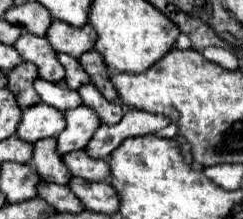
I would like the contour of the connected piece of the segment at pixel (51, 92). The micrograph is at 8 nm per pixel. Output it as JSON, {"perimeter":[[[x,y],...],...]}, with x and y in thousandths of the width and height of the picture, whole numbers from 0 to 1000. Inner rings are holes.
{"perimeter":[[[152,361],[144,406],[152,406],[177,470],[193,470],[193,479],[243,498],[243,507],[284,507],[284,498],[309,498],[309,489],[342,479],[333,434],[317,416],[300,416],[292,397],[276,397],[267,370],[210,379],[210,370]]]}

